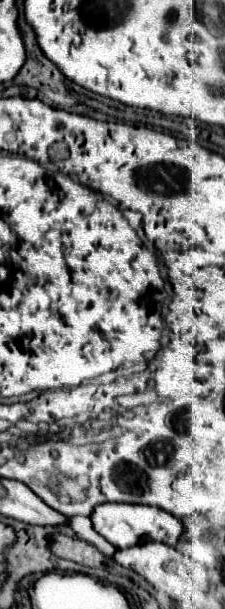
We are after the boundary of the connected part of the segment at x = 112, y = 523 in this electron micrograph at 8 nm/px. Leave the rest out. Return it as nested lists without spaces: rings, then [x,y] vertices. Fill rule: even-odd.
[[[113,502],[113,504],[99,504],[91,514],[91,522],[93,522],[95,532],[99,532],[115,548],[123,550],[123,548],[137,546],[143,540],[161,542],[161,522],[181,522],[181,520],[171,516],[169,512],[163,512],[161,508],[155,508],[155,506]]]

